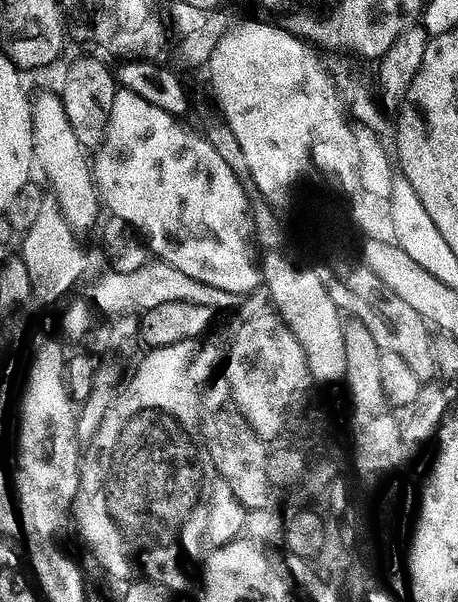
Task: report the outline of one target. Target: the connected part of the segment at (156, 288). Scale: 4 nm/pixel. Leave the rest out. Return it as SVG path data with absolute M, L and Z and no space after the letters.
M159 260L149 261L148 264L132 275L122 275L113 272L106 273L104 279L96 286L96 306L108 316L140 316L162 304L176 304L178 301L193 302L200 305L202 302L220 302L218 288L212 288L198 280L186 276L170 264Z

